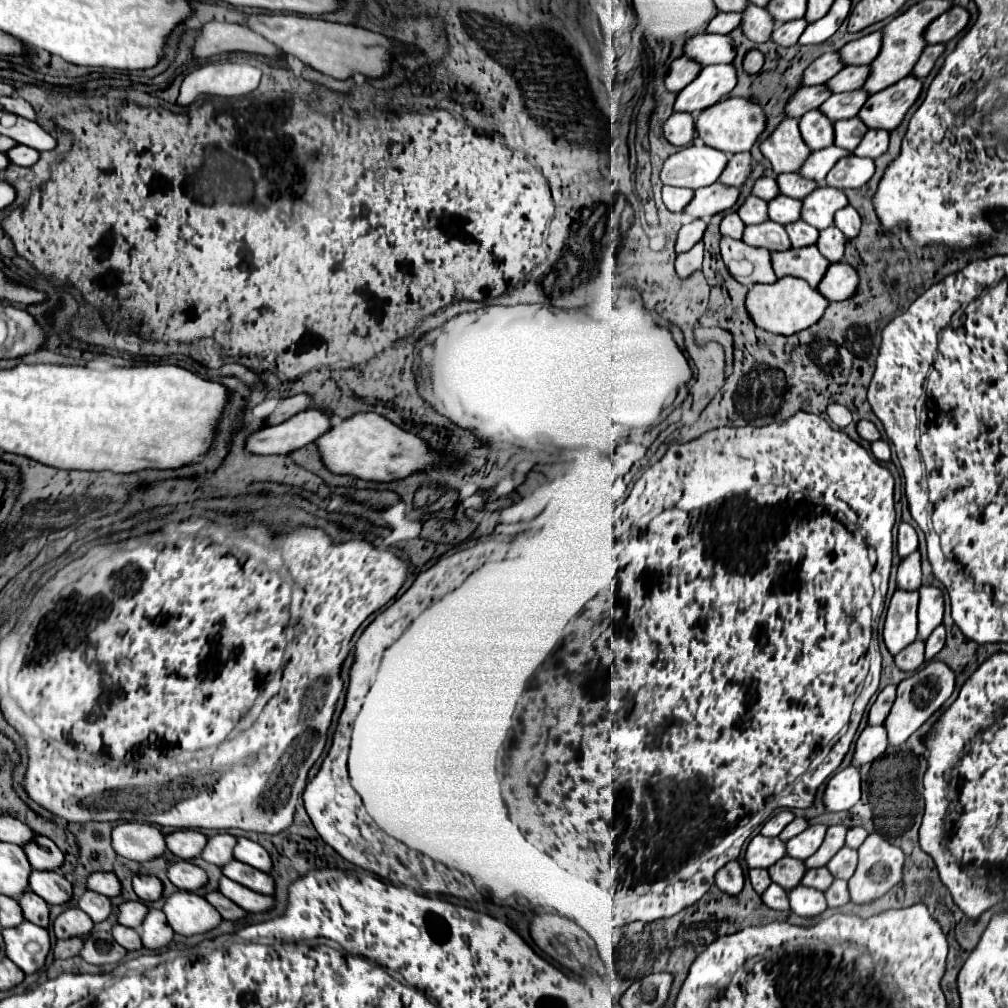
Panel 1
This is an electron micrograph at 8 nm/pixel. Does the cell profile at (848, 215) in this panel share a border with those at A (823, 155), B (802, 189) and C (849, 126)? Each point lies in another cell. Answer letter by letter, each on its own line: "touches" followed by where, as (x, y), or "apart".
A: apart
B: apart
C: apart

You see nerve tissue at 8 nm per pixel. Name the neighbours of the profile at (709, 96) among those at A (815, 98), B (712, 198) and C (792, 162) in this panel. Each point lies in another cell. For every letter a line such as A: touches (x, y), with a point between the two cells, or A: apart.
A: apart
B: apart
C: apart

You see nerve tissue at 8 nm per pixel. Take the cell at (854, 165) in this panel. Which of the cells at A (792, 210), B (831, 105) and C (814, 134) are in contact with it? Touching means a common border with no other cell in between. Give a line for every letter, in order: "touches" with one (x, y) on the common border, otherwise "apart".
A: apart
B: apart
C: apart

